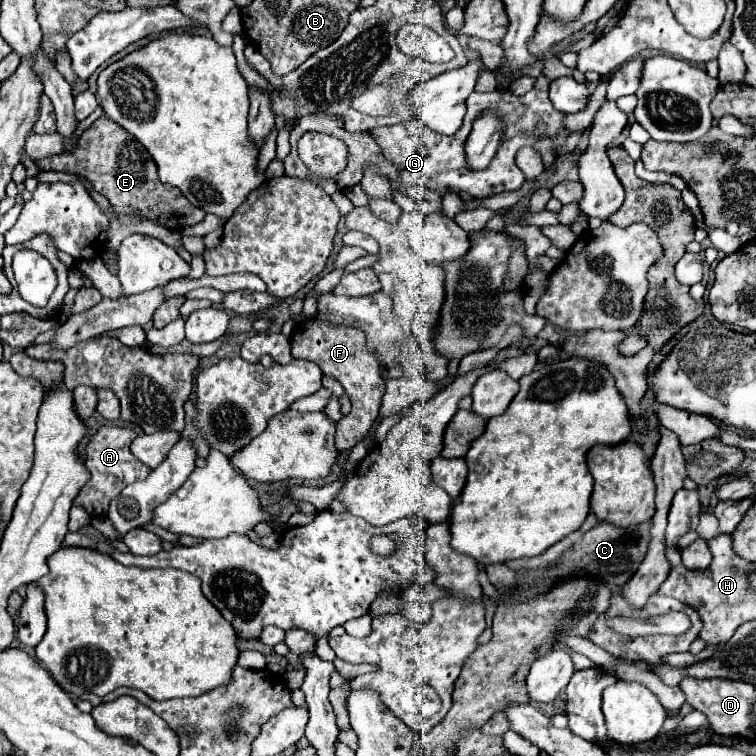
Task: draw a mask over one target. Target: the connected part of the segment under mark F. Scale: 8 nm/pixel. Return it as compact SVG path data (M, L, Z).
M312 317L306 323L296 325L290 337L290 345L292 345L292 355L296 359L308 359L316 363L324 375L336 377L342 383L346 395L350 397L352 411L348 417L342 417L340 423L336 425L336 449L350 451L350 447L354 447L370 431L372 423L378 417L380 401L386 391L384 379L380 375L382 365L374 355L370 355L364 349L366 347L364 333L354 327L330 327L326 323L320 323L316 317Z

